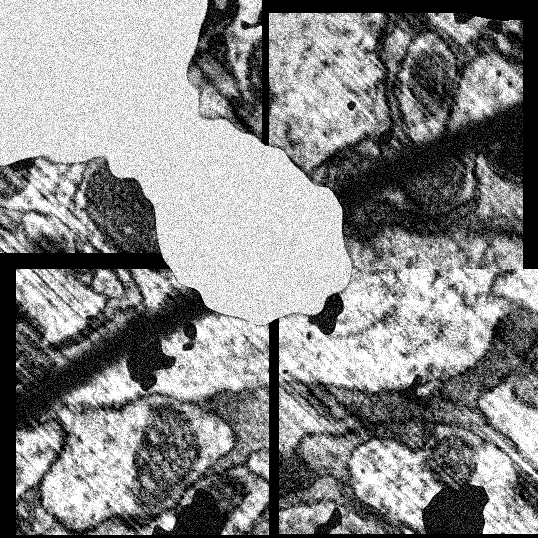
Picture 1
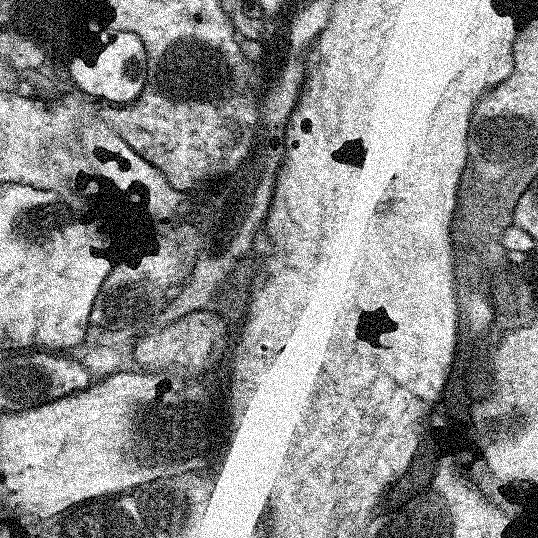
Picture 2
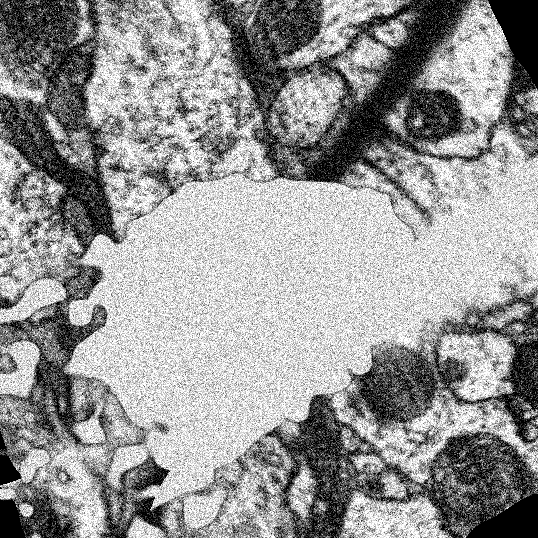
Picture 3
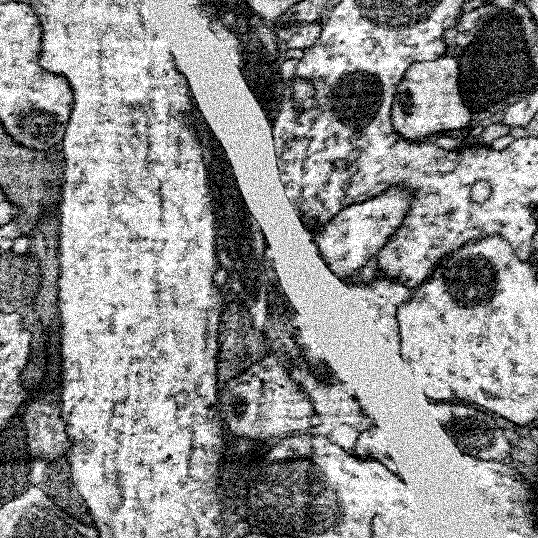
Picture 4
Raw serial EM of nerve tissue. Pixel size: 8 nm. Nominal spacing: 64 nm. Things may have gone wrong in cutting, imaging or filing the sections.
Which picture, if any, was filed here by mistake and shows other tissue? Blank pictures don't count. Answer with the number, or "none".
none

